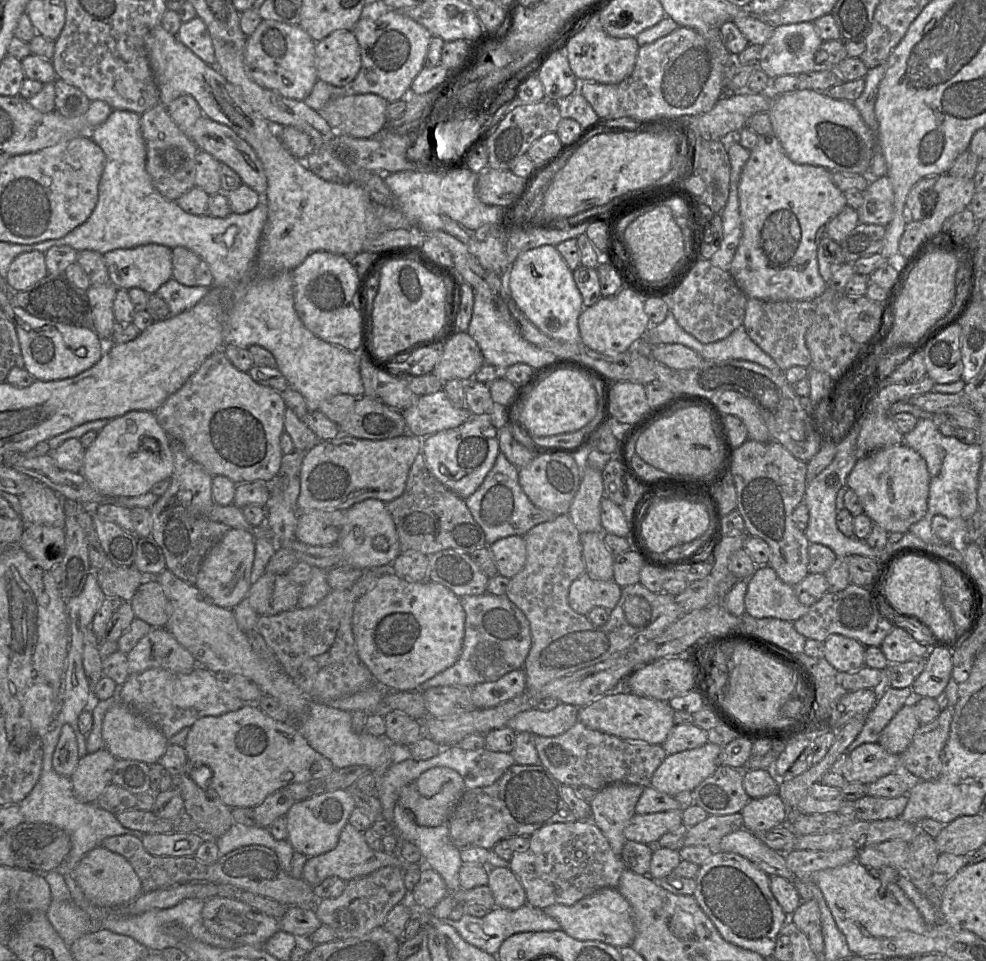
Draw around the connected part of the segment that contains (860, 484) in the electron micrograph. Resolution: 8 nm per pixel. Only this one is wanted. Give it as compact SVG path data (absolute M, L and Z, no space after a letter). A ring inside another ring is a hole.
M903 444L885 447L859 458L846 480L846 486L858 496L864 514L888 533L906 533L925 516L929 485L925 460Z

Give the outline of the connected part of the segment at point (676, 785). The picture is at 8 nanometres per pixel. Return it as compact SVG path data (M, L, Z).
M707 742L698 748L668 755L653 773L650 786L673 797L683 791L693 791L719 766L722 747Z

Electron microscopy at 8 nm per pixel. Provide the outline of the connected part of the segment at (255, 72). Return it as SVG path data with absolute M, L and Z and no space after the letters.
M262 19L256 30L247 37L244 54L245 71L259 85L286 98L303 101L318 80L315 43L299 25Z

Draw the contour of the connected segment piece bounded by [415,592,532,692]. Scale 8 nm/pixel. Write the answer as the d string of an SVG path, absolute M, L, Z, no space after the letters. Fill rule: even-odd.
M484 593L459 597L465 611L464 639L458 660L427 680L415 691L438 686L473 687L493 682L505 674L522 669L531 648L530 623L525 614L506 596Z

